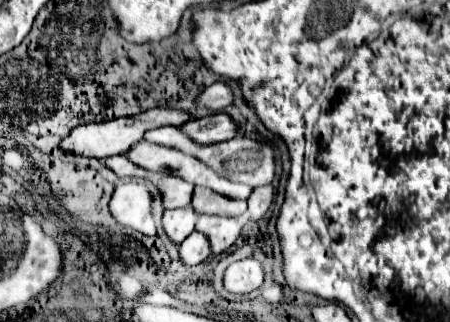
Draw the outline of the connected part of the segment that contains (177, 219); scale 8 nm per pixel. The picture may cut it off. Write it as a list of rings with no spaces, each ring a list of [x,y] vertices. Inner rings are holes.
[[[191,205],[181,209],[169,209],[163,215],[163,227],[175,243],[181,243],[189,233],[195,231],[197,219],[199,219],[199,213]]]

